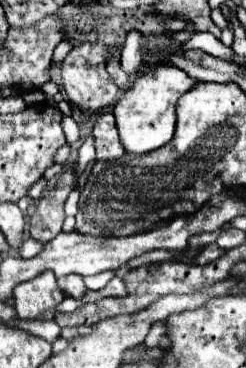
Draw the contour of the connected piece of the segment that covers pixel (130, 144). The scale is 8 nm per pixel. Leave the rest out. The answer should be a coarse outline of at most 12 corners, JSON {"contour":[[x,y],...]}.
{"contour":[[156,64],[114,106],[126,152],[168,144],[176,102],[194,84]]}

